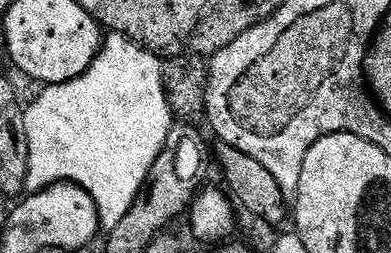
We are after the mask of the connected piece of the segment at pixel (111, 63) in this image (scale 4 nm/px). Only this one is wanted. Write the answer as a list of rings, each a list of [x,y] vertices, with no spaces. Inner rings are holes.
[[[108,33],[103,36],[100,52],[86,73],[65,83],[45,86],[41,91],[44,92],[32,104],[27,104],[24,112],[28,142],[27,190],[35,193],[56,183],[76,183],[93,198],[100,227],[118,225],[130,205],[134,205],[134,197],[138,197],[150,165],[162,153],[174,122],[164,92],[160,56],[126,37]]]

